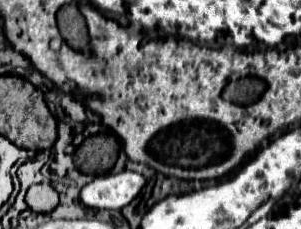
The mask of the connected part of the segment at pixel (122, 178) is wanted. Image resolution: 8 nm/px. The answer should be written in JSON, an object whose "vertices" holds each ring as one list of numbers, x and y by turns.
{"vertices":[[132,170,118,174,104,174,86,184,80,192,80,200,88,208,96,210,120,210,130,204,144,186,144,176]]}

